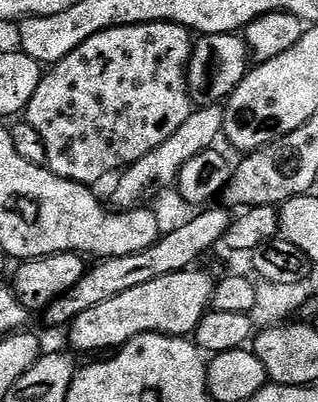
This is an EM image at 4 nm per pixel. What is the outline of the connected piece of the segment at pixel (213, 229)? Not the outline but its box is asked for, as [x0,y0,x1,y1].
[45,207,233,327]

